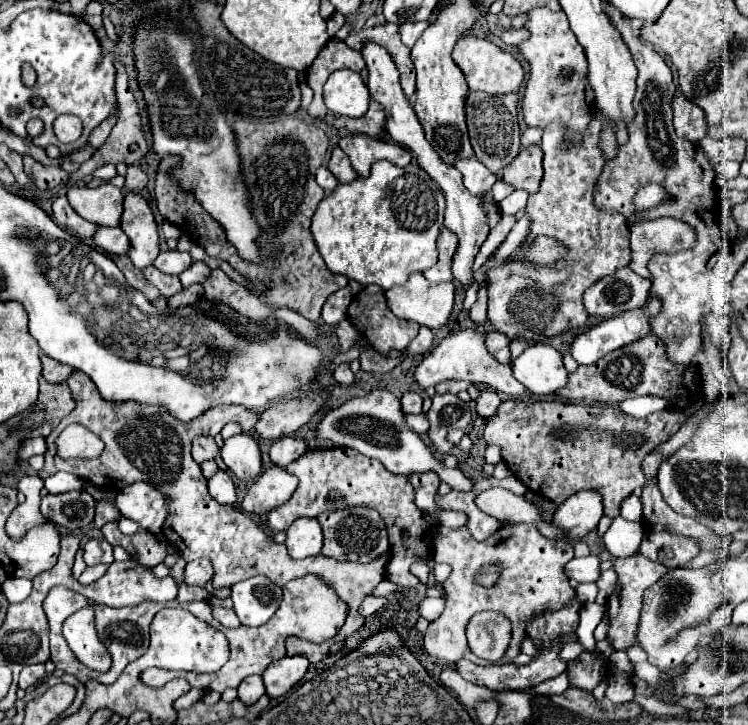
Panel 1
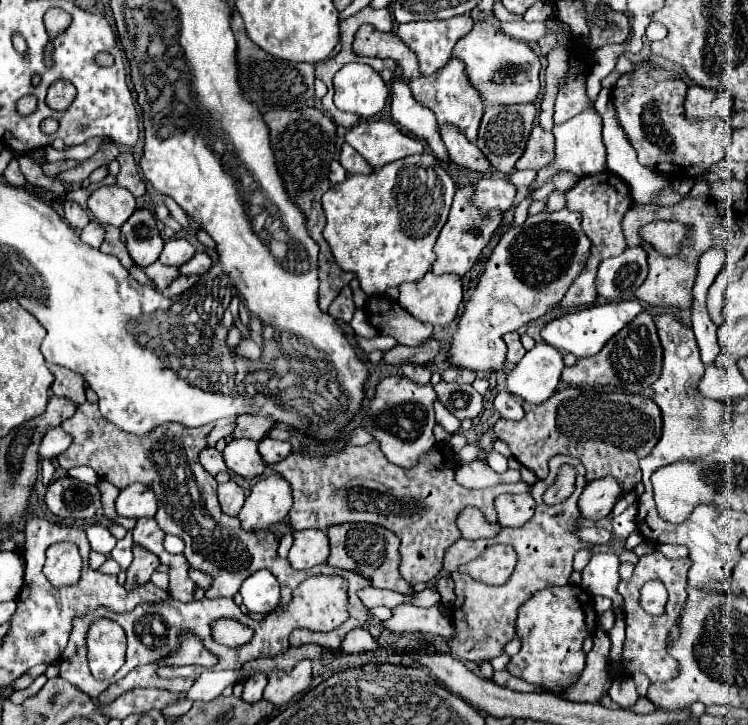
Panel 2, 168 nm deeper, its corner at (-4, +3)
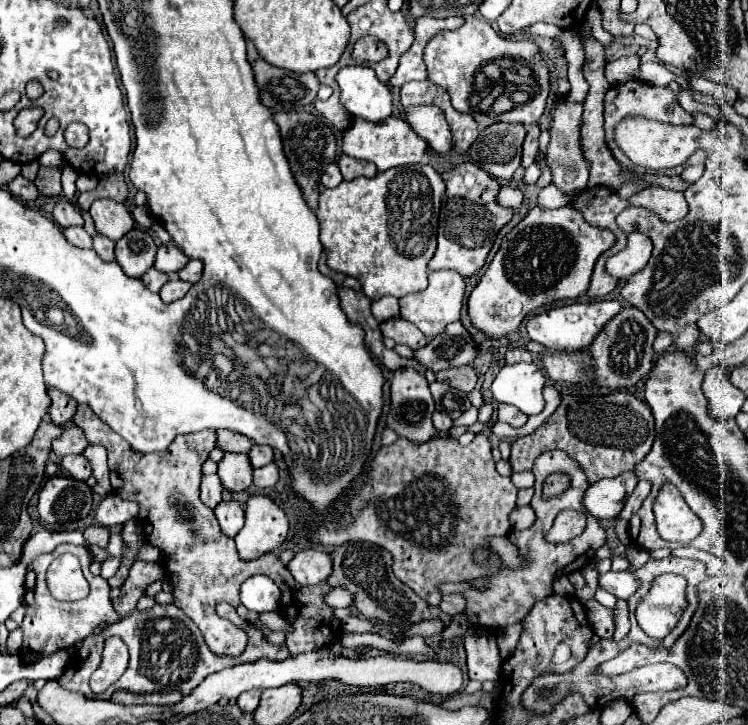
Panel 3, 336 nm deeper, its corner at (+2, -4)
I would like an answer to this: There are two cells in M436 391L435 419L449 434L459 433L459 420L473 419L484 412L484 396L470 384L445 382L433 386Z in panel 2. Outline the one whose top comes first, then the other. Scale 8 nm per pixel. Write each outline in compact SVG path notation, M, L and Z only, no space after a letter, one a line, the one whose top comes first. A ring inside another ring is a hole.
M442 380L433 388L436 391L437 401L444 404L459 420L473 419L484 412L484 396L470 384Z
M436 401L434 408L436 423L440 424L440 426L451 435L460 432L458 431L458 428L460 428L460 422L458 422L459 418L451 414L444 404Z

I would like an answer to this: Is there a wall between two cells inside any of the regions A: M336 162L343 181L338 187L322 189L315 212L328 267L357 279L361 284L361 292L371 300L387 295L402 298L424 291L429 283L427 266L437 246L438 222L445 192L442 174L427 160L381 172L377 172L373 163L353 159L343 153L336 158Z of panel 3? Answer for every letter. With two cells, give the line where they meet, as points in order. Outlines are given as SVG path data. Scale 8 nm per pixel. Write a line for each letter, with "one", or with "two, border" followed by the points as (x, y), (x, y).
A: two, border (377, 174), (370, 177), (357, 176), (343, 180)

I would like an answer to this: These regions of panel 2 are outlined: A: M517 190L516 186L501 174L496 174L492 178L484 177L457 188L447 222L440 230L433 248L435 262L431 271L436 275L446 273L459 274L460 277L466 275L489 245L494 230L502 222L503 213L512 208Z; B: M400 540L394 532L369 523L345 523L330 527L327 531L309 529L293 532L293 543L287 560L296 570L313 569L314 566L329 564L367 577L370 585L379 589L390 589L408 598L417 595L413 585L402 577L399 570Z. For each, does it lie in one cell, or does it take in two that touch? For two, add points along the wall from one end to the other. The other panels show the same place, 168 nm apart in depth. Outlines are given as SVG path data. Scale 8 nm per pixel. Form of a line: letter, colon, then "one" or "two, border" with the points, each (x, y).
A: two, border (473, 183), (472, 201), (480, 209), (496, 208), (503, 212)
B: two, border (325, 531), (329, 546), (327, 562)

